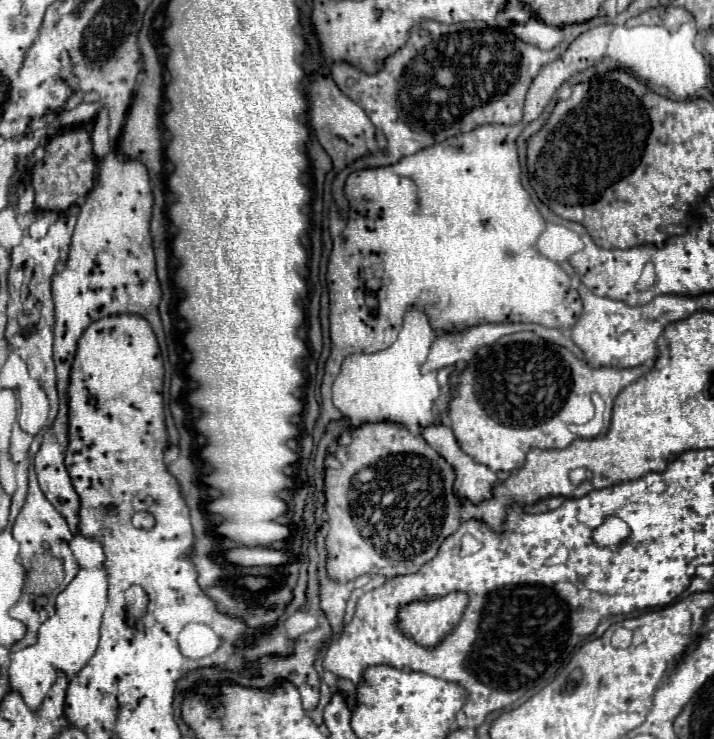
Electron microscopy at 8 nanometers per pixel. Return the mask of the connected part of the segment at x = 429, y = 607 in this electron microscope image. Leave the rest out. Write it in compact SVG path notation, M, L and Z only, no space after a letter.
M452 592L444 598L412 602L400 610L400 628L422 646L436 646L460 622L468 596Z

